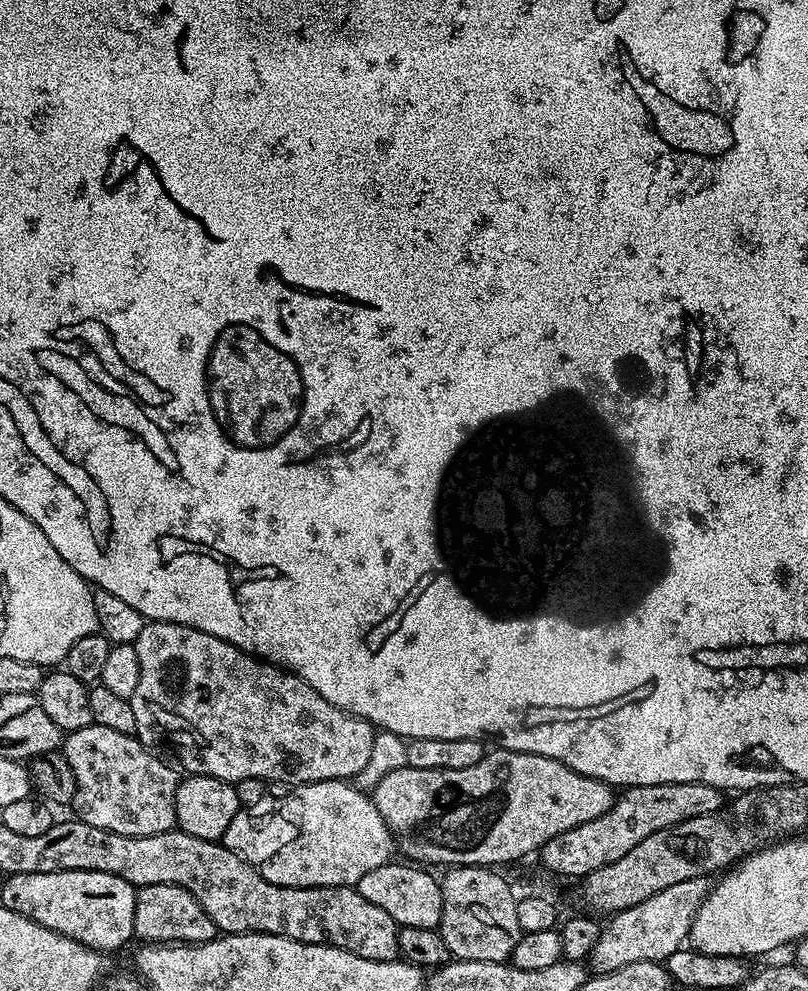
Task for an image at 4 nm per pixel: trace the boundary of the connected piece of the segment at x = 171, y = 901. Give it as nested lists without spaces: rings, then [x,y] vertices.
[[[159,884],[137,888],[134,902],[134,936],[144,944],[201,944],[215,940],[216,923],[202,910],[202,906],[189,892],[181,892],[178,886]]]

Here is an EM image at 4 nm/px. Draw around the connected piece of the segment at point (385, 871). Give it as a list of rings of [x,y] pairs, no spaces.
[[[389,862],[378,866],[378,870],[370,870],[370,874],[362,874],[360,881],[355,884],[356,889],[362,894],[362,898],[368,899],[373,906],[386,910],[386,914],[390,914],[390,918],[394,918],[394,922],[401,928],[414,926],[415,928],[439,929],[442,918],[442,890],[439,879],[435,875],[432,877],[428,873],[431,871],[425,870],[423,867],[413,866],[408,862],[396,863]]]

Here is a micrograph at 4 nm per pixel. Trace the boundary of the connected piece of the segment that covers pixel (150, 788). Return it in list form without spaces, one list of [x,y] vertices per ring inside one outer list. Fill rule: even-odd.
[[[94,723],[67,733],[62,740],[62,758],[74,770],[76,779],[77,789],[71,803],[76,808],[75,819],[98,826],[98,830],[127,836],[173,831],[177,827],[174,810],[177,769],[152,752],[155,751],[141,744],[136,736],[118,734],[118,730]]]

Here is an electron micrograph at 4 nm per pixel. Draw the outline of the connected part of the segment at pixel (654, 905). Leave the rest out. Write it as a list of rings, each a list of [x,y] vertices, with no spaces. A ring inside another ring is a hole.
[[[707,876],[690,878],[686,882],[666,886],[666,890],[658,890],[658,894],[650,894],[650,898],[646,898],[646,902],[638,902],[638,906],[630,906],[609,915],[608,924],[606,920],[600,929],[594,950],[588,955],[587,967],[593,973],[599,974],[622,970],[622,966],[630,966],[630,962],[668,961],[670,954],[685,947],[694,918],[712,886],[713,881]]]

